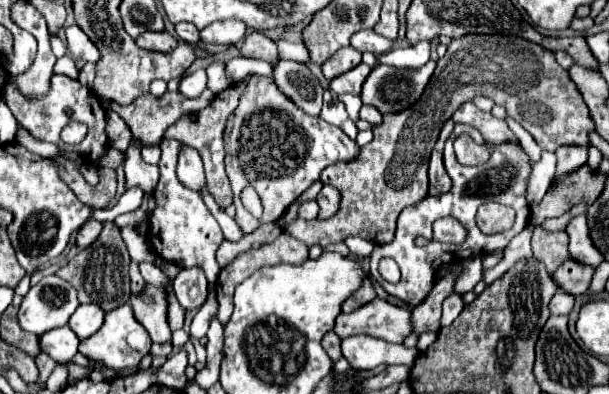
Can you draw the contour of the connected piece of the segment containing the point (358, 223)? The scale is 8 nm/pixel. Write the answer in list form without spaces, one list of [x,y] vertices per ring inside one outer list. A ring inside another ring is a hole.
[[[464,35],[452,39],[446,55],[436,65],[436,71],[426,85],[416,105],[400,111],[386,113],[380,125],[374,125],[374,141],[362,147],[360,155],[348,163],[336,163],[322,171],[320,181],[340,191],[342,201],[334,217],[320,221],[295,219],[284,233],[304,241],[308,247],[340,243],[346,237],[358,235],[372,243],[390,243],[394,239],[396,219],[404,207],[422,201],[428,195],[428,159],[438,133],[460,105],[474,97],[488,97],[496,105],[502,105],[506,113],[518,121],[542,149],[554,151],[560,145],[588,145],[588,131],[592,129],[592,117],[580,91],[562,69],[554,53],[510,35]],[[502,51],[508,51],[506,63],[502,63]]]

